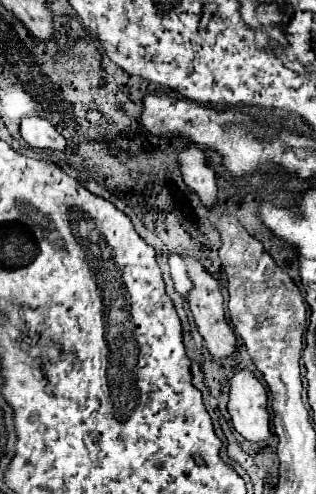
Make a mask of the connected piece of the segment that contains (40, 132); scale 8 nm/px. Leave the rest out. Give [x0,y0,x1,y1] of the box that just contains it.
[20,117,66,151]

